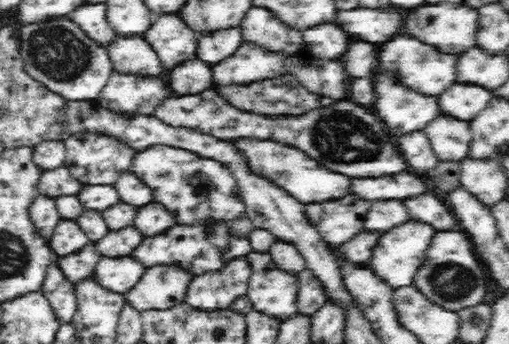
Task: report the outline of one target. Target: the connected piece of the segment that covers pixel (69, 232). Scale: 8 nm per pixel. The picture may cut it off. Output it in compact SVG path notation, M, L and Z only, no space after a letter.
M61 218L51 237L52 249L60 257L75 254L91 241L75 220Z

